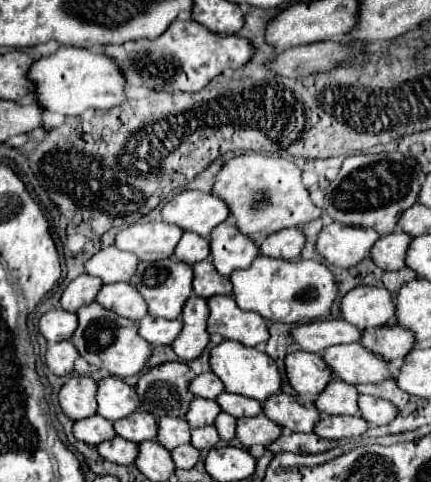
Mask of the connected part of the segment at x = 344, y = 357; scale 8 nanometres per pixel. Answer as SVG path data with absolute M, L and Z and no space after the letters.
M359 343L329 347L323 353L323 359L339 379L343 381L355 379L355 381L347 381L353 385L381 383L381 379L391 377L391 371L395 369L393 363L379 359L379 355L371 355L371 351L367 351L365 347L359 347Z

